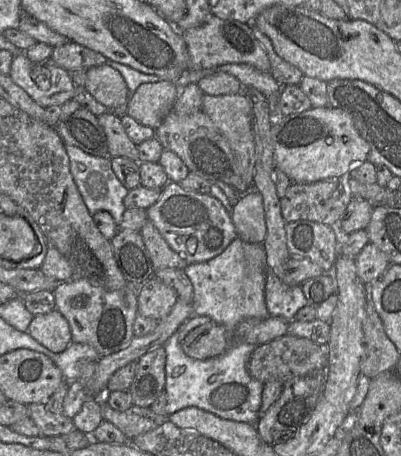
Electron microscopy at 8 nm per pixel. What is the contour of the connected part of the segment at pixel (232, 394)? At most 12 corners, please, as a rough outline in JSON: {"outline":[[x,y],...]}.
{"outline":[[237,340],[218,357],[166,353],[166,415],[196,407],[255,425],[265,384],[248,373],[257,346]]}

